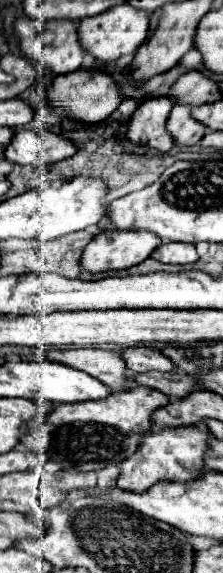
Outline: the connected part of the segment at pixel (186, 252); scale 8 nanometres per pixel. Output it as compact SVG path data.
M164 242L158 246L158 250L152 252L152 258L164 264L194 264L198 260L196 248L192 244L182 244L182 242Z

